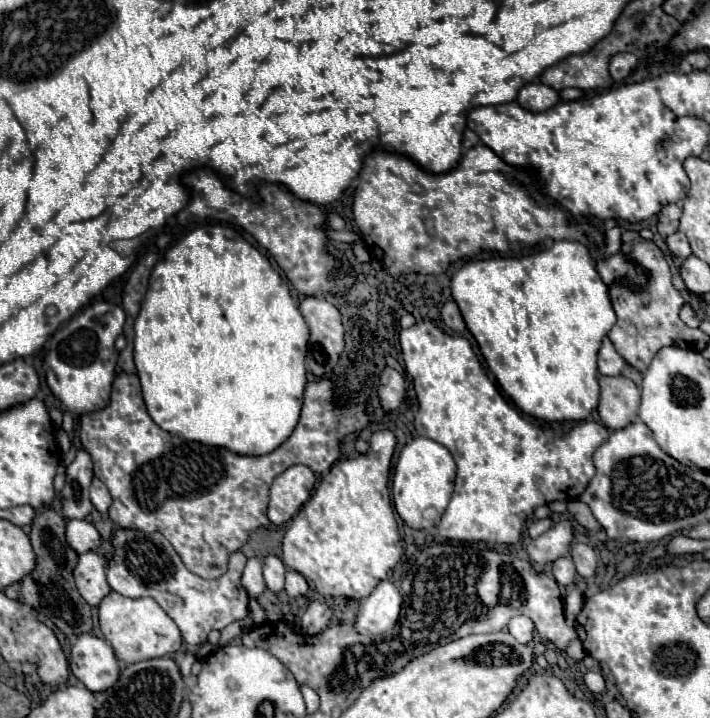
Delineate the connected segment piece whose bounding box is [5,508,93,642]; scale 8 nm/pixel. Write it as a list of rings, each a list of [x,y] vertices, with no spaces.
[[[51,508],[41,510],[31,524],[29,538],[31,538],[33,550],[37,554],[37,568],[27,578],[7,586],[5,594],[17,602],[29,604],[37,612],[43,612],[59,628],[59,632],[63,632],[73,642],[79,634],[93,630],[93,620],[91,620],[91,606],[81,598],[81,594],[77,592],[77,586],[73,582],[73,568],[75,568],[79,556],[65,540],[63,516],[59,516]]]

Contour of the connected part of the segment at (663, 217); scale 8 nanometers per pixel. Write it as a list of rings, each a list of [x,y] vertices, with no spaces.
[[[667,204],[659,212],[657,232],[661,234],[661,238],[667,238],[669,234],[673,234],[679,228],[679,218],[681,218],[681,208],[677,204]]]

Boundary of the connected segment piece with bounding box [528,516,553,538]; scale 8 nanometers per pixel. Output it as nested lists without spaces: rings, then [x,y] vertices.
[[[549,516],[549,518],[545,518],[545,520],[534,521],[528,529],[530,537],[537,538],[541,534],[545,533],[551,524],[553,524],[553,522],[551,522],[551,516]]]

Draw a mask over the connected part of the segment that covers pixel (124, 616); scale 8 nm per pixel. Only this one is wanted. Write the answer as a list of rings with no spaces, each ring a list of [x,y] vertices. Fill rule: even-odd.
[[[111,592],[99,606],[99,628],[105,640],[113,646],[115,656],[127,664],[173,654],[183,644],[177,624],[153,598],[125,598]]]

